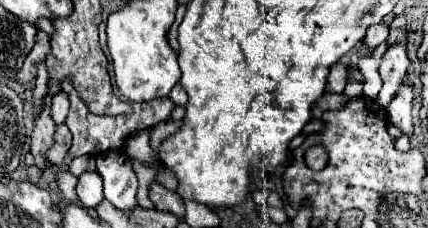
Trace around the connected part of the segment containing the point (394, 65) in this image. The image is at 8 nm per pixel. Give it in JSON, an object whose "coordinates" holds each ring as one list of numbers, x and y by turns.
{"coordinates":[[397,43,389,47,379,67,383,89,375,101,381,103,381,107,389,107,389,103,393,101,393,95,397,95,397,91,401,89,401,79,405,79,407,75,407,67,409,67,409,59,405,53,405,43]]}

